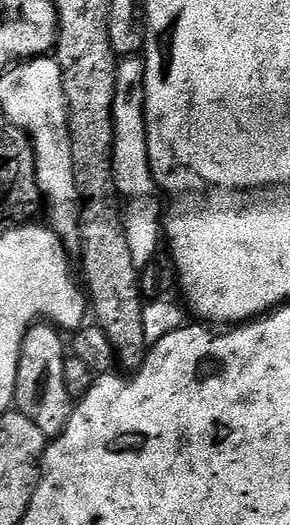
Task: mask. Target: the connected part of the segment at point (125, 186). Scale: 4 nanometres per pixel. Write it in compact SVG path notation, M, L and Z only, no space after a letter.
M140 57L121 58L117 63L117 83L113 101L113 175L117 181L117 193L122 199L137 198L128 203L124 215L127 244L131 248L131 260L142 268L148 265L158 253L157 245L163 242L163 226L159 214L141 198L149 198L155 191L153 169L149 163L149 145L145 127L145 64Z

